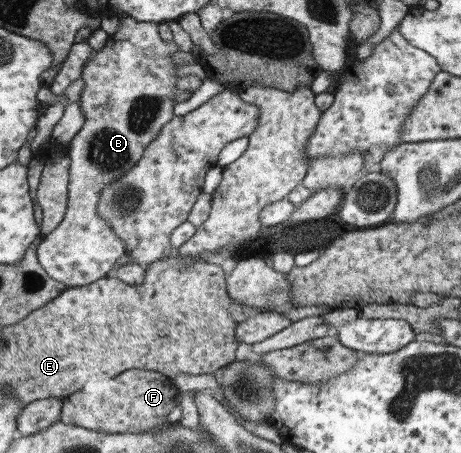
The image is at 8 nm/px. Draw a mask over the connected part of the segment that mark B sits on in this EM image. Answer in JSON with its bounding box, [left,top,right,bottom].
[36,17,178,287]

